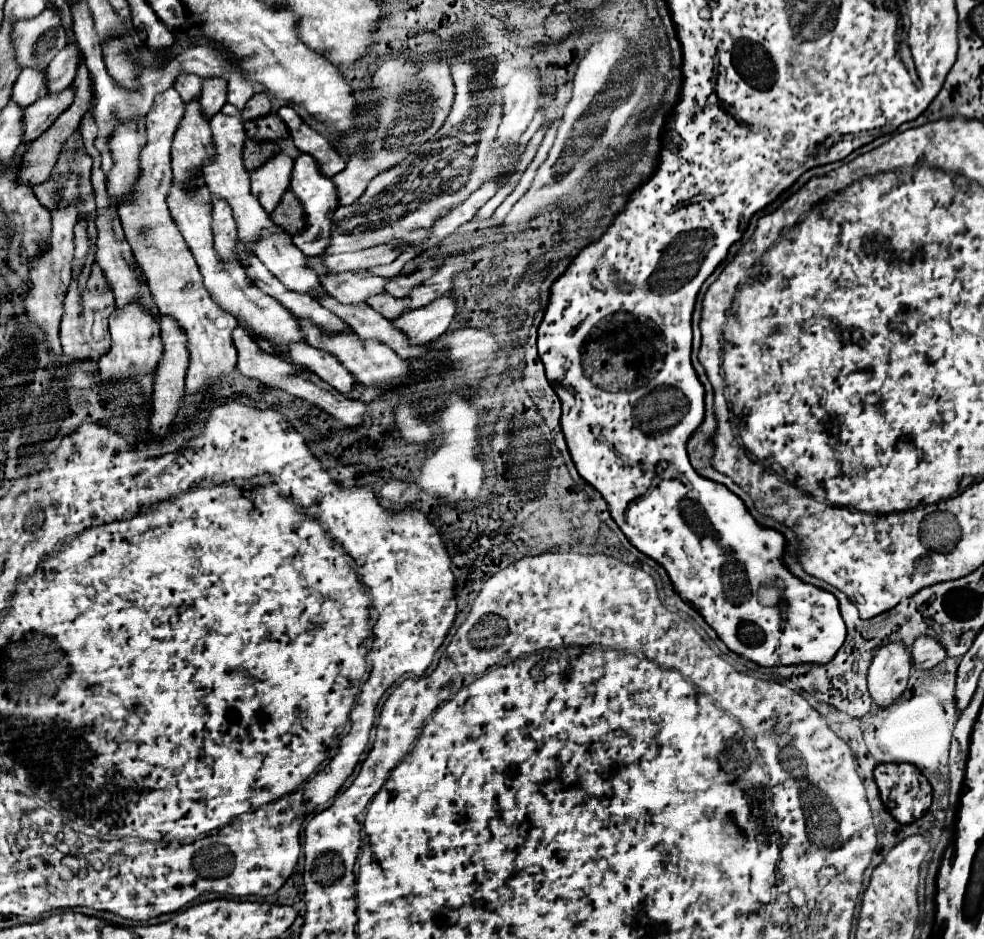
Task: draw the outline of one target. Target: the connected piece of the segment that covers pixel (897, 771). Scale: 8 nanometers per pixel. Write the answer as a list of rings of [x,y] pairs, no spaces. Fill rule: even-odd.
[[[884,763],[874,769],[884,807],[898,823],[920,819],[932,803],[932,787],[910,763]]]

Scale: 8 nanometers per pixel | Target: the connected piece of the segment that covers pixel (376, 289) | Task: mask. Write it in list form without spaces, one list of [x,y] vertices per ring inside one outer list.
[[[322,255],[310,257],[308,263],[314,267],[326,291],[342,305],[362,305],[368,297],[384,293],[386,279],[370,275],[368,271],[358,273],[327,273],[322,268]]]

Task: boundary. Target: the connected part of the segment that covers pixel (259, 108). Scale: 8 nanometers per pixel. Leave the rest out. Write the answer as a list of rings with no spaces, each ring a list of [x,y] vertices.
[[[256,93],[248,103],[246,107],[242,109],[242,119],[244,121],[250,121],[250,119],[258,119],[262,115],[268,115],[270,113],[270,99],[266,97],[266,93]]]

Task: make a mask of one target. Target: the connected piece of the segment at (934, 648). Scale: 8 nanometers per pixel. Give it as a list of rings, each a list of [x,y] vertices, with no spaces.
[[[922,635],[914,641],[912,645],[912,659],[916,667],[934,667],[938,665],[938,661],[942,661],[946,657],[946,649],[942,649],[942,643],[938,643],[936,639],[930,639],[928,635]]]

